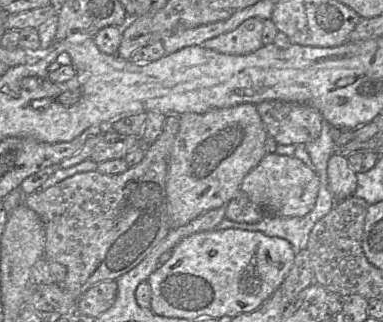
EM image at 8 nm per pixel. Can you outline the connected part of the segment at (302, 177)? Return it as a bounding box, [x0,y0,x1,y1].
[240,154,320,217]

